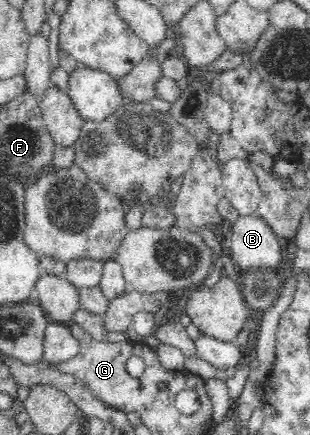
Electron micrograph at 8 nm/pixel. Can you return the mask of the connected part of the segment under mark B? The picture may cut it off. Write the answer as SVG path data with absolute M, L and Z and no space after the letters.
M239 215L232 224L230 256L239 270L266 265L281 269L284 246L262 215Z

